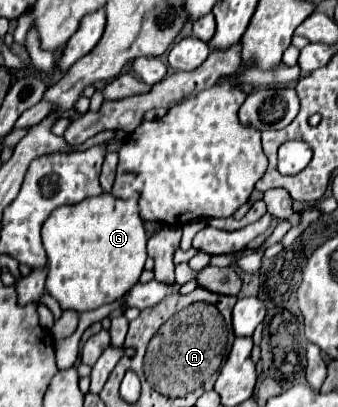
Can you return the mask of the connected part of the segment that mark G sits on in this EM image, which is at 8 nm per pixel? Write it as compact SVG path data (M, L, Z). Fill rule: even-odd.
M102 193L98 197L88 197L86 201L74 205L60 205L44 221L42 243L48 255L46 293L50 293L62 309L76 309L78 313L90 311L120 299L130 287L134 287L144 269L148 241L144 219L138 213L138 197L138 193L130 199L120 199L112 193Z

